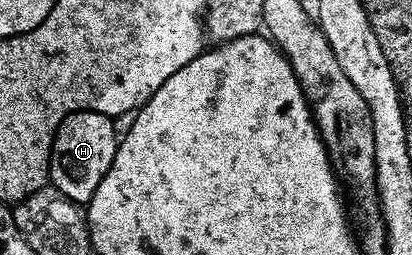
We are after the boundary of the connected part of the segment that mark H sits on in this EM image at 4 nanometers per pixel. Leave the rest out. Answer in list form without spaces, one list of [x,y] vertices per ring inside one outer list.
[[[71,112],[57,126],[51,147],[51,165],[47,171],[50,187],[65,194],[67,200],[86,206],[93,198],[101,178],[109,170],[119,148],[120,137],[115,136],[116,121],[104,112]]]

